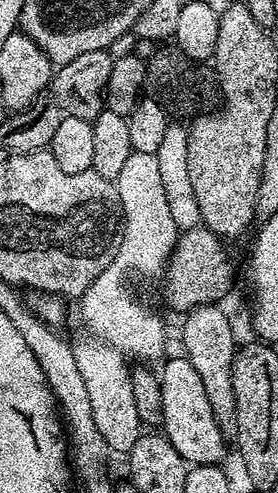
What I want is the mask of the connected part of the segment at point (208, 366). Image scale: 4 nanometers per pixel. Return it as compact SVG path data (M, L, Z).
M216 305L196 307L187 312L184 319L184 351L183 354L194 365L202 385L206 389L206 398L210 400L210 409L214 409L214 419L218 421L218 429L222 429L225 440L232 441L236 438L236 402L234 401L234 383L232 381L232 362L238 350L238 342L232 336L232 323L220 312Z

